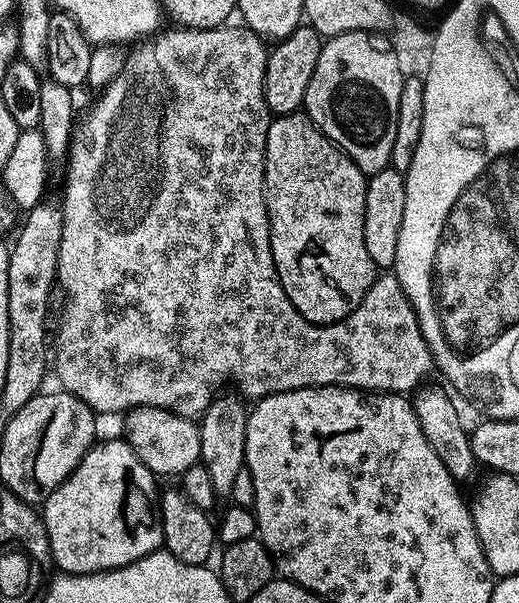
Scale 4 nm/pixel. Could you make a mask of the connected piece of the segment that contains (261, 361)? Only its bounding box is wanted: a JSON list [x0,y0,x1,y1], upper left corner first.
[55,24,434,420]

